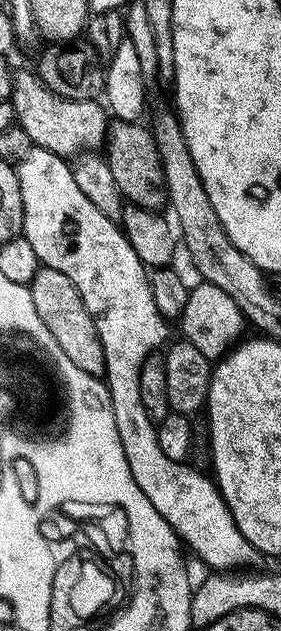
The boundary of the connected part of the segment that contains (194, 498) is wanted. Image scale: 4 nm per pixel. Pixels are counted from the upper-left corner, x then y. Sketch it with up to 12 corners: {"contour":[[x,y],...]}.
{"contour":[[65,156],[18,164],[23,239],[96,320],[138,489],[208,569],[255,568],[215,482],[162,453],[149,272]]}

